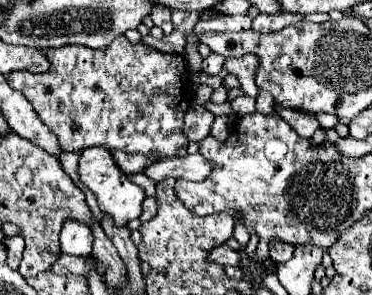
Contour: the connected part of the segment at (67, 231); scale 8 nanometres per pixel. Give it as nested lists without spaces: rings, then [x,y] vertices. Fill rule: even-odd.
[[[66,221],[60,233],[62,253],[68,255],[90,255],[92,251],[92,231],[88,225],[78,221]]]

